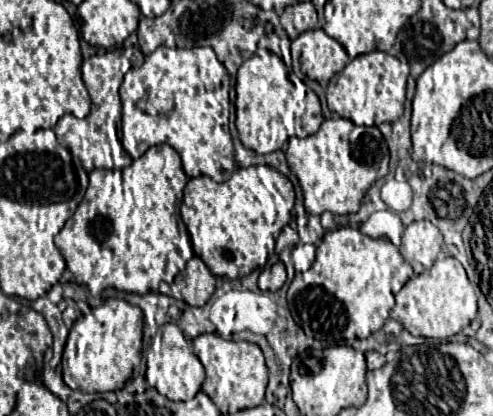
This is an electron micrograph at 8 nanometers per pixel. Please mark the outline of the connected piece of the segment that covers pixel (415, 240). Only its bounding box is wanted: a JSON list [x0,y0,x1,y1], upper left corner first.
[400,222,442,270]

